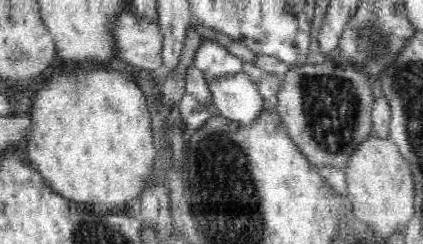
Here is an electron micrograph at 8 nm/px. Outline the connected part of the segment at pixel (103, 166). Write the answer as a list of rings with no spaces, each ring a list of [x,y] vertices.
[[[115,69],[54,73],[35,91],[27,137],[28,163],[43,177],[46,185],[72,202],[96,205],[95,212],[101,215],[126,212],[126,202],[138,198],[146,189],[146,180],[154,174],[158,156],[144,94],[126,71]]]

